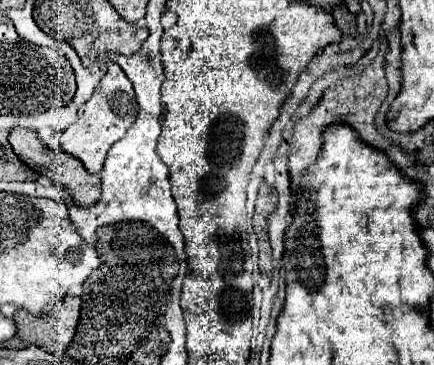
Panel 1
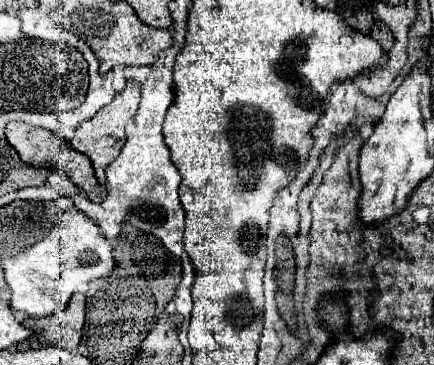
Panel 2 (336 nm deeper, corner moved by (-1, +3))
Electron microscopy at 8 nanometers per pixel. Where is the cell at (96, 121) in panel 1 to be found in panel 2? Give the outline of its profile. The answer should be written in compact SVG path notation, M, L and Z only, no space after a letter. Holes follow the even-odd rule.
M109 103L103 109L99 109L93 119L83 121L75 129L75 137L71 139L71 147L91 159L99 183L105 183L105 167L119 155L119 151L125 143L125 125L135 117L135 111L137 111L135 107L139 107L139 105L111 105Z

